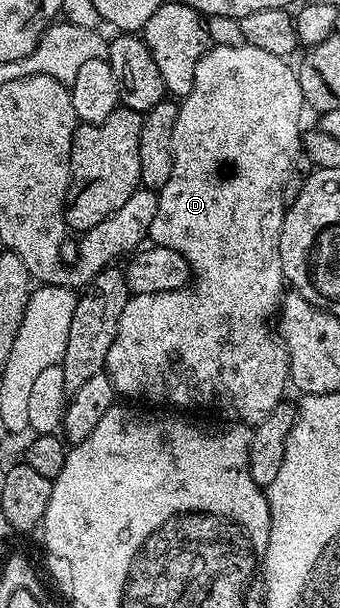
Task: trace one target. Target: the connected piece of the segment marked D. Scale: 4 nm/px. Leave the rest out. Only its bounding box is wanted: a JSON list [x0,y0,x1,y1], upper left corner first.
[104,42,304,426]

